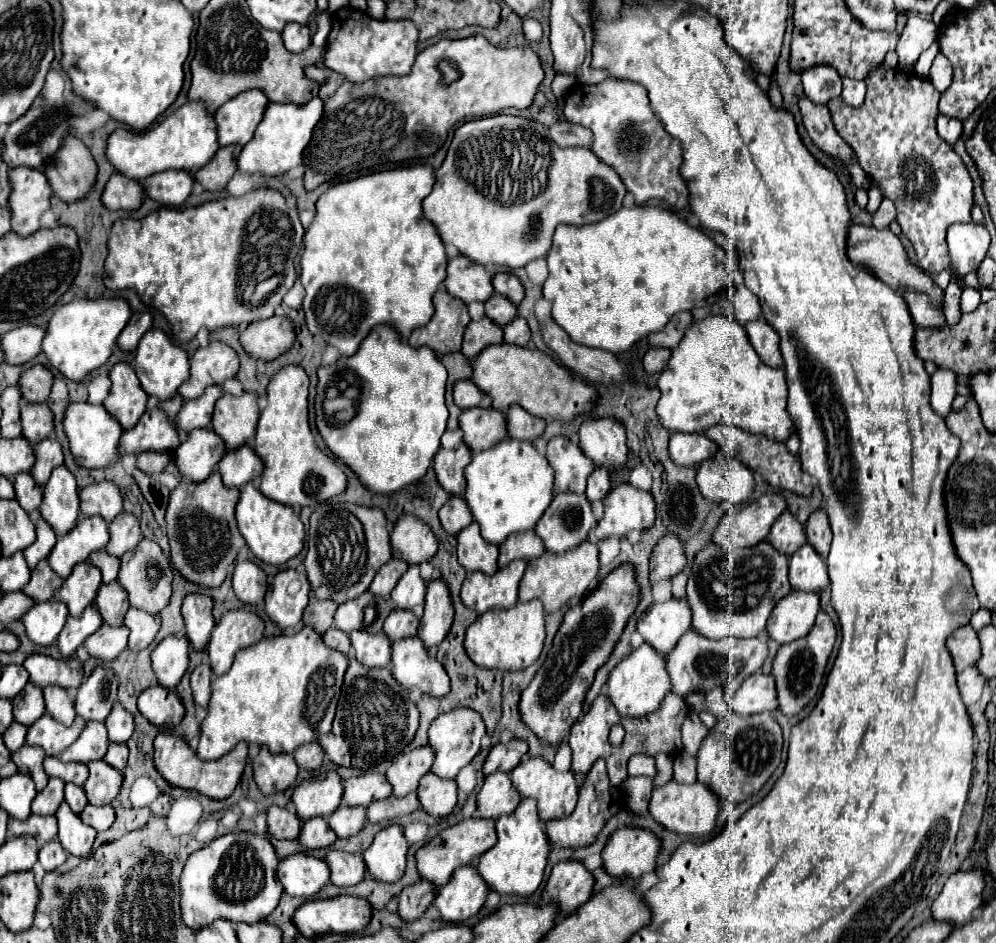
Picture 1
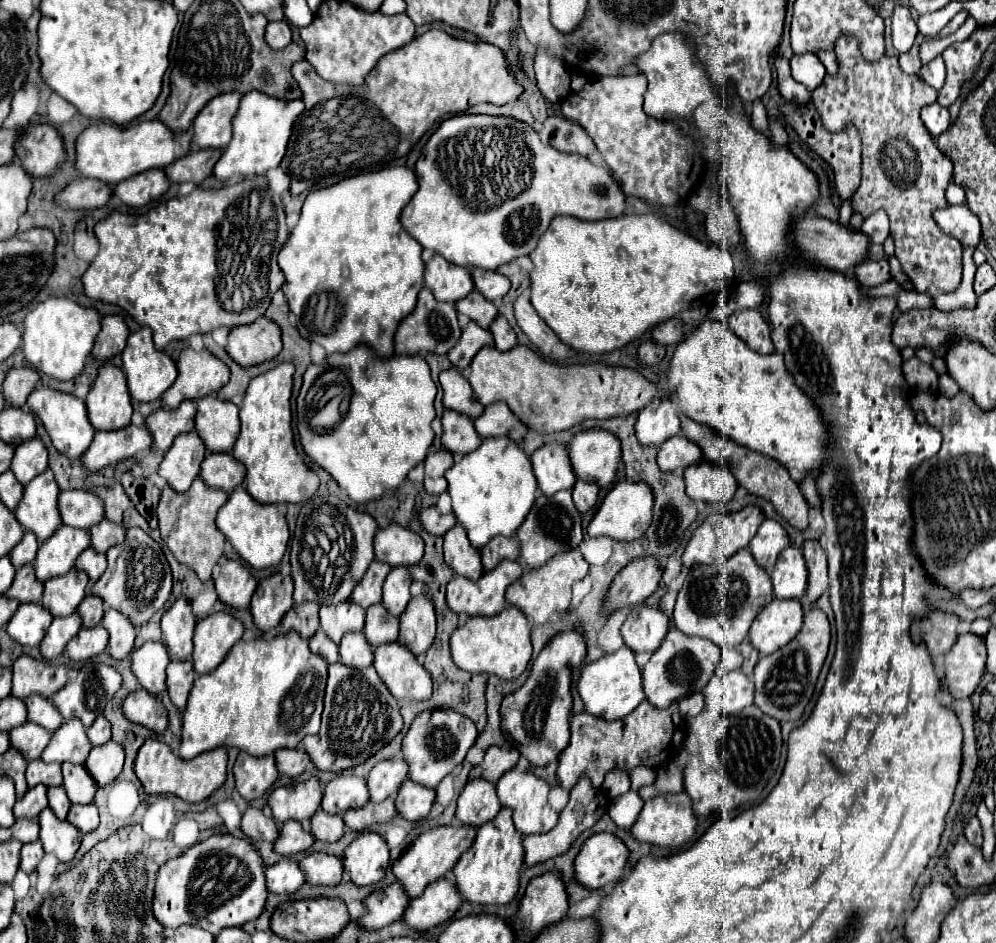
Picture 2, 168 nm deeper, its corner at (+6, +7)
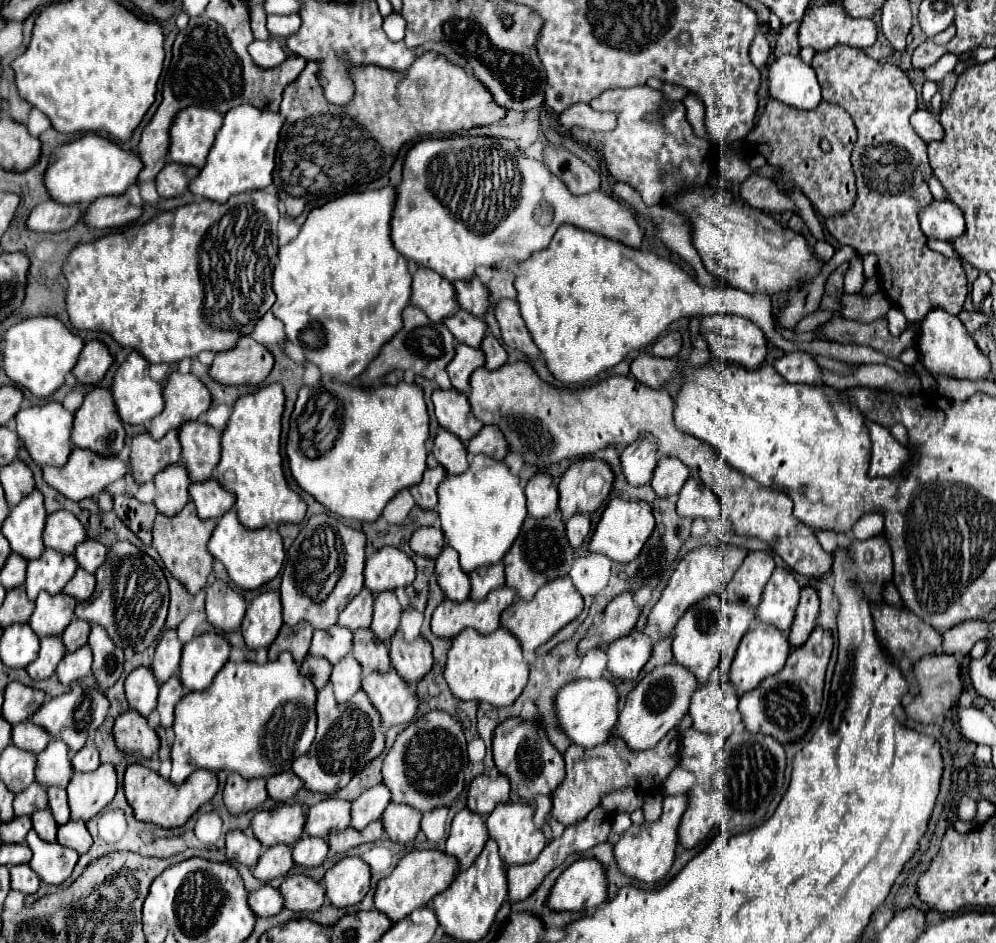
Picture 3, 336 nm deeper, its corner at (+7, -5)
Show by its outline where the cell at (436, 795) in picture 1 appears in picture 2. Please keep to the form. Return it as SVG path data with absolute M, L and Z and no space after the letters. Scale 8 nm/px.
M403 781L395 799L397 813L407 821L419 821L427 817L431 805L435 801L435 791L413 781Z

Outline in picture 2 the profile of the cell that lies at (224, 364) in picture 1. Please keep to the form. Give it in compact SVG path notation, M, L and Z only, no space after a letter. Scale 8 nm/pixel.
M183 349L177 361L177 379L173 387L161 397L165 409L177 409L185 399L201 399L213 395L229 381L229 369L209 351L195 353L193 349Z

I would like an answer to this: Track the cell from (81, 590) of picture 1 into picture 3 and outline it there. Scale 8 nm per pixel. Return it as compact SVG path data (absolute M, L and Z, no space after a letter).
M42 591L36 599L36 611L32 613L28 623L34 629L34 633L38 633L38 637L60 635L74 619L76 605L76 597L68 597L64 593L50 595Z

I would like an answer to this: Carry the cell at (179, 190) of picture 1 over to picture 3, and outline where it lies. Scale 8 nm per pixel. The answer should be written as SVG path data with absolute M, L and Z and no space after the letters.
M140 185L128 187L126 193L118 197L98 197L84 213L84 223L92 225L96 229L112 229L112 227L124 227L132 221L136 221L144 211L144 199L140 197Z

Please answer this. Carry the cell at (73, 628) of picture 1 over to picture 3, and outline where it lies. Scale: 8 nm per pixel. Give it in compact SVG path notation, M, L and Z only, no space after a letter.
M42 637L40 639L38 659L34 663L30 663L26 667L26 671L36 681L46 679L46 677L50 677L56 671L58 663L60 663L60 659L64 655L66 655L66 649L64 649L64 641L60 637Z

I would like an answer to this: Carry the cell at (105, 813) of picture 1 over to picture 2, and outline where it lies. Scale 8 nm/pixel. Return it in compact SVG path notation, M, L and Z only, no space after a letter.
M93 803L89 805L71 805L67 821L77 827L81 833L89 833L99 825L99 813Z

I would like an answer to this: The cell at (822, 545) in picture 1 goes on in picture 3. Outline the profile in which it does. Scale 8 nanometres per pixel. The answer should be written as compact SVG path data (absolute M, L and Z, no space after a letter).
M812 585L802 587L800 605L796 609L796 617L794 617L794 623L790 627L790 645L792 647L798 647L808 639L808 635L816 627L818 613L820 613L818 591Z

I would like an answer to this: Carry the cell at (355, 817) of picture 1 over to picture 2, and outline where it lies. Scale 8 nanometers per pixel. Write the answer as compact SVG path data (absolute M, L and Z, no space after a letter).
M319 809L311 817L311 833L313 833L315 841L335 843L343 837L343 829L345 829L345 823L343 823L341 815L329 815Z

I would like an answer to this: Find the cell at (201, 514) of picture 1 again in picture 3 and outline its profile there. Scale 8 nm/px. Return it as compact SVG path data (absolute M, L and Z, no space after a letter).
M188 501L186 507L174 517L166 517L164 513L158 513L154 519L154 529L152 529L154 547L156 547L158 555L162 557L166 569L174 577L178 577L178 581L184 583L192 595L202 591L202 587L208 581L208 575L212 573L214 557L208 553L208 539L210 539L214 527L216 527L214 519L200 519L198 517L192 501Z

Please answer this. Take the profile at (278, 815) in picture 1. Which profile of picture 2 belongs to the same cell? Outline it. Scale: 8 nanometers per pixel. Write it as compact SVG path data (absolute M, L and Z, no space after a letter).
M249 807L243 813L241 831L245 833L247 839L253 839L253 841L273 843L279 837L279 825L275 823L275 819L263 809L253 809L253 807Z

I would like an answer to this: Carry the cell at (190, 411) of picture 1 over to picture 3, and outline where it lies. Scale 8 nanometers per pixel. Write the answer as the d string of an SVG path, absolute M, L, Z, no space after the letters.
M172 429L162 439L154 439L148 431L136 435L130 453L130 471L136 483L142 485L154 479L164 467L180 461L180 449L178 429Z

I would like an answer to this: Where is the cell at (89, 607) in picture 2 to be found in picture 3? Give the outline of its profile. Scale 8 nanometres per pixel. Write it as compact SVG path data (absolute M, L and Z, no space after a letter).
M76 617L76 619L68 625L68 629L62 633L62 641L64 641L66 649L68 649L68 651L76 651L78 647L86 645L86 643L88 643L90 627L92 627L92 625L90 625L88 621Z

